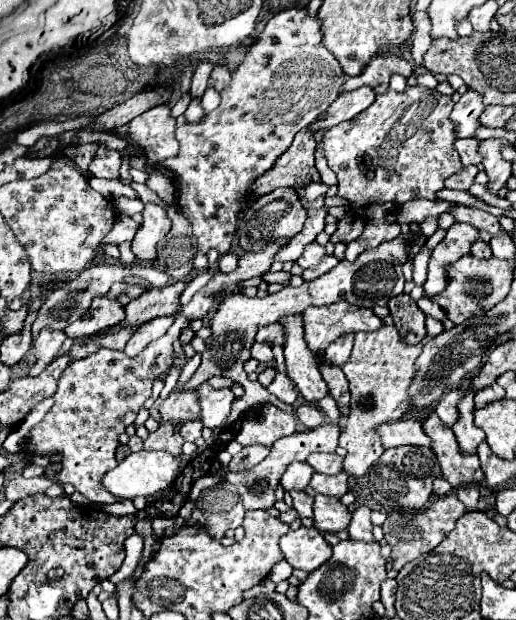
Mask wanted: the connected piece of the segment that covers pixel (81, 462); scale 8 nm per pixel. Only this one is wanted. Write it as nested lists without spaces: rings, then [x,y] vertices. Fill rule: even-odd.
[[[288,238],[276,240],[268,244],[260,252],[246,252],[238,260],[238,268],[230,274],[216,272],[214,278],[200,288],[188,304],[182,306],[182,312],[178,312],[174,324],[168,328],[168,332],[148,344],[144,352],[136,358],[124,356],[124,352],[116,350],[100,350],[84,360],[78,360],[76,364],[70,364],[62,378],[58,380],[58,390],[54,394],[54,406],[48,410],[48,414],[30,430],[30,440],[26,440],[24,450],[32,456],[52,456],[62,454],[62,470],[60,470],[60,482],[72,484],[80,494],[84,494],[90,502],[102,502],[102,504],[114,504],[124,498],[114,496],[102,486],[102,476],[118,466],[114,452],[118,442],[118,434],[126,430],[128,424],[134,424],[134,418],[138,410],[144,406],[144,402],[152,394],[152,382],[160,378],[164,372],[168,372],[174,364],[174,348],[172,344],[178,340],[180,332],[188,328],[190,318],[204,318],[210,308],[214,306],[216,298],[220,298],[224,292],[234,290],[236,282],[248,280],[254,276],[262,276],[270,270],[274,264],[274,256],[280,248],[288,244]]]

